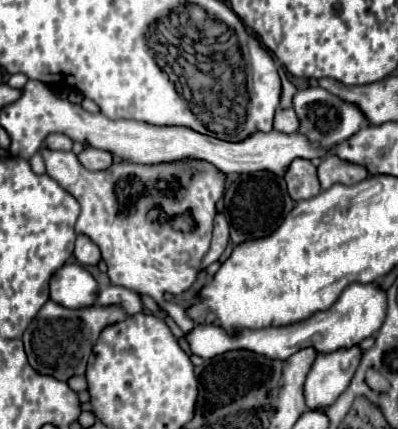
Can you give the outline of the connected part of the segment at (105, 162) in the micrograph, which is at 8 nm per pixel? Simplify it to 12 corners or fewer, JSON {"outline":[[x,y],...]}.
{"outline":[[85,146],[79,162],[87,170],[113,164],[111,152]]}

